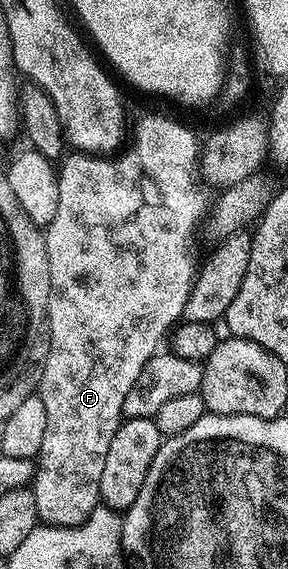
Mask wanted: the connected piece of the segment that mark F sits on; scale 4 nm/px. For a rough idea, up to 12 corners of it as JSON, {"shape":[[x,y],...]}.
{"shape":[[143,116],[71,154],[46,225],[33,491],[100,507],[123,403],[180,323],[201,144]]}

